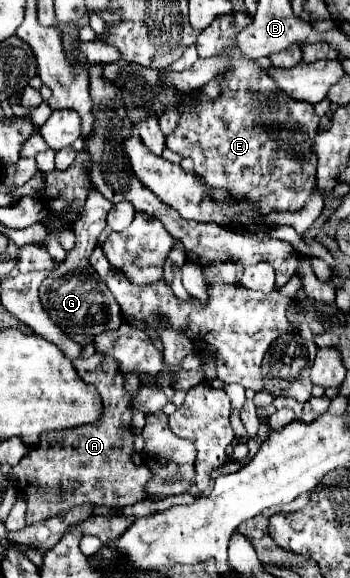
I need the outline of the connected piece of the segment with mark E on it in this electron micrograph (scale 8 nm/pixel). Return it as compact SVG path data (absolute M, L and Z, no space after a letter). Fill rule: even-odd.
M213 21L197 39L197 53L199 59L213 57L213 55L229 55L231 65L223 73L221 95L211 101L203 101L197 105L183 105L181 119L171 135L167 135L167 147L181 155L189 157L195 163L195 173L205 179L209 187L223 187L229 193L253 197L259 201L259 209L265 211L299 211L303 209L307 197L313 193L317 181L317 153L315 153L315 135L319 129L319 117L311 103L295 101L287 97L275 81L269 77L265 69L261 69L255 61L245 59L243 53L235 51L235 37L243 27L235 27L231 21ZM281 109L281 119L273 119L267 111Z

